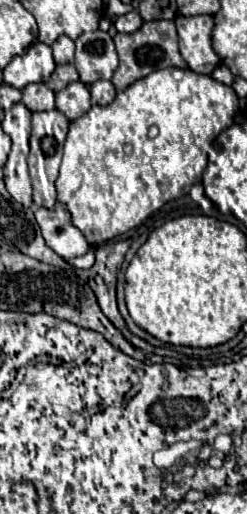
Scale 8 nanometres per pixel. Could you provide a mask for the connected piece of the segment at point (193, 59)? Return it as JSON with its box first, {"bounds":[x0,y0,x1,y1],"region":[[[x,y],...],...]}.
{"bounds":[177,16,219,74],"region":[[[177,16],[179,50],[189,68],[197,74],[211,74],[219,64],[219,56],[213,50],[213,16]]]}

